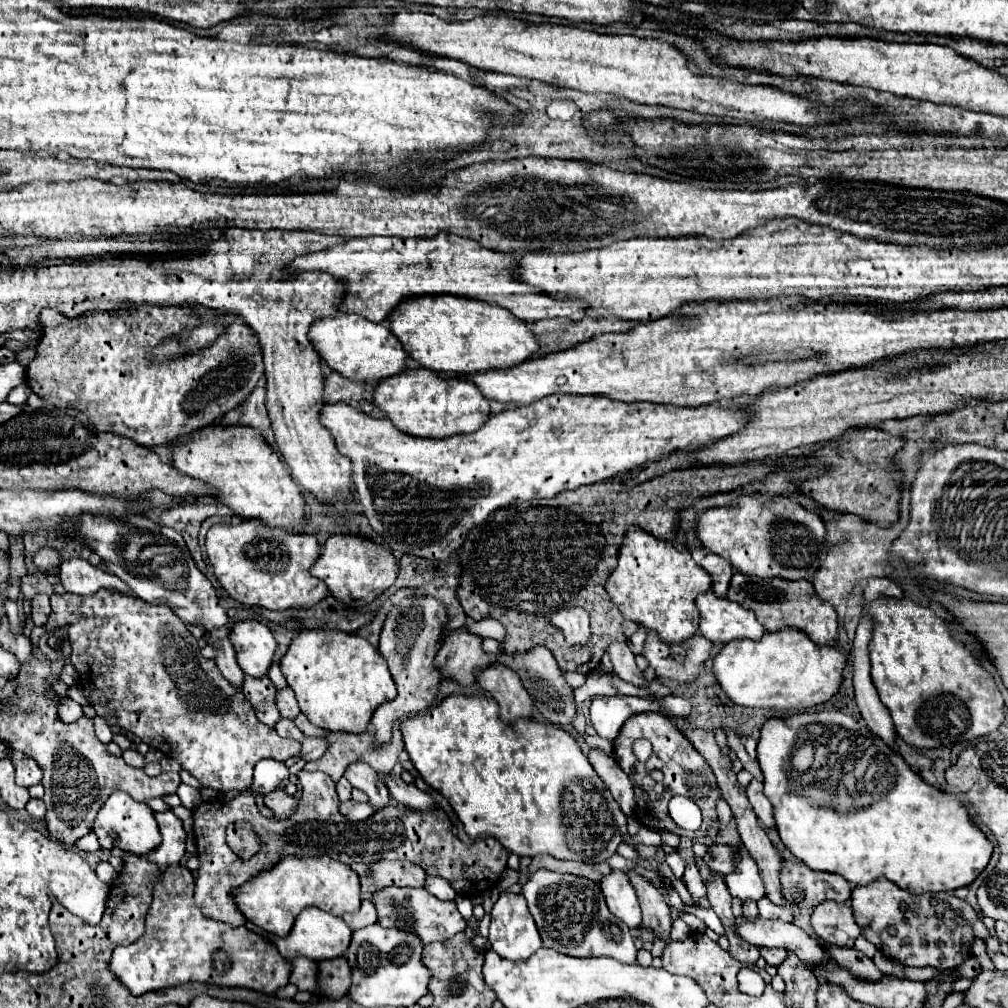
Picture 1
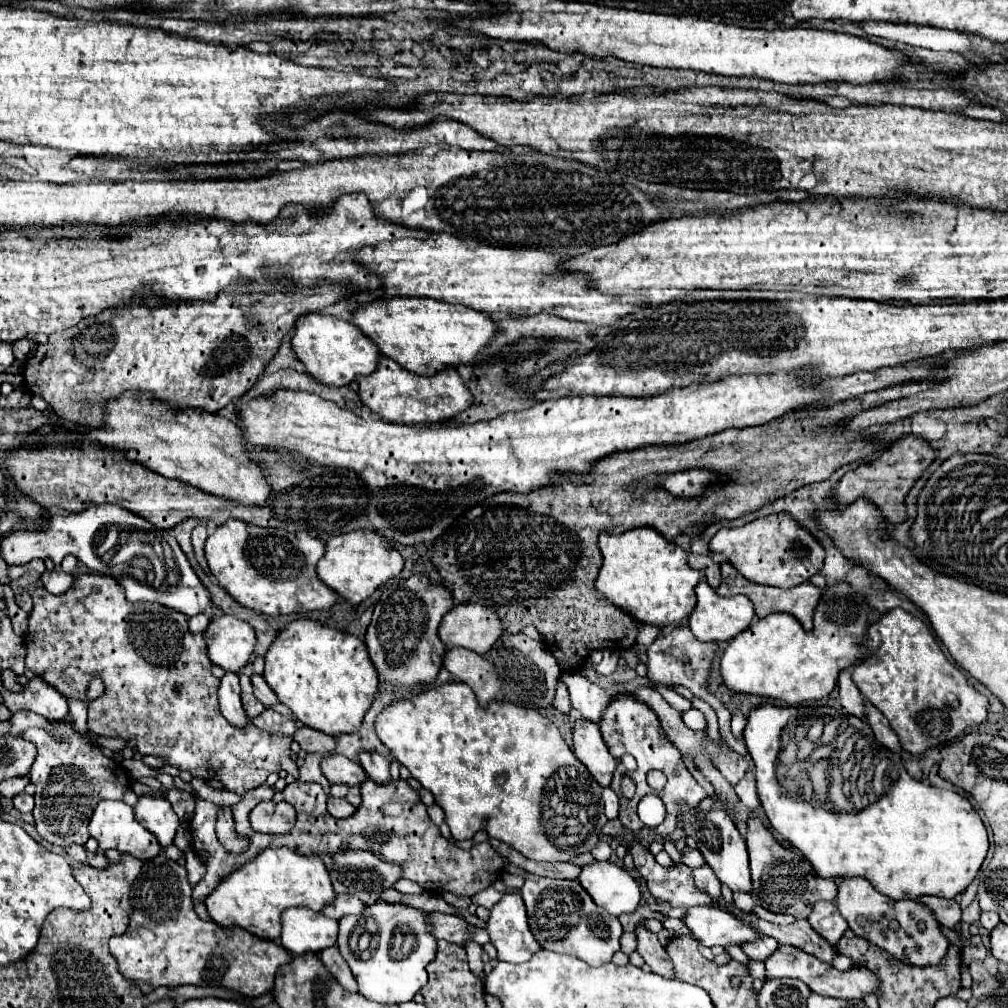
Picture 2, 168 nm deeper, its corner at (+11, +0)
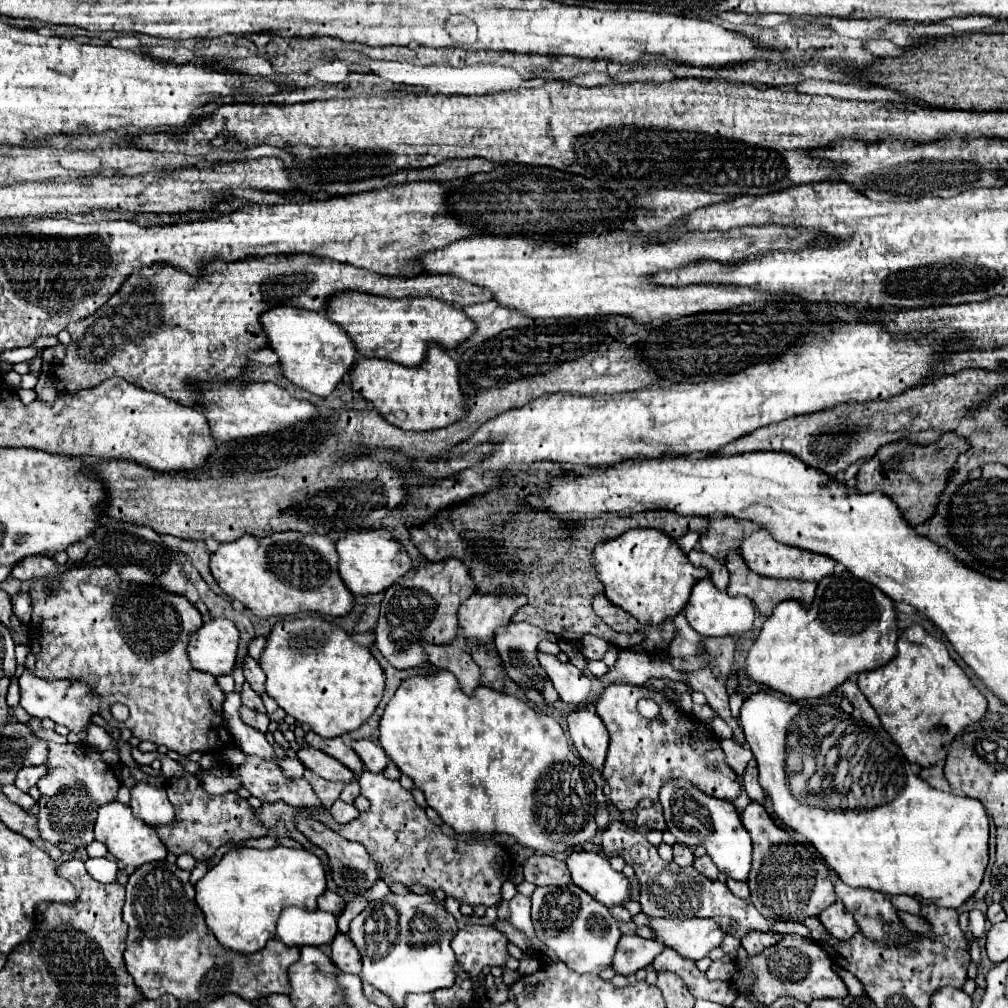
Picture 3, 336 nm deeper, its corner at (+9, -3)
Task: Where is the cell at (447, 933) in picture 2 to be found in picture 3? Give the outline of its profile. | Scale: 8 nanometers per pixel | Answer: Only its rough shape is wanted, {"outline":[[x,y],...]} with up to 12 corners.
{"outline":[[463,926],[451,946],[475,986],[485,966],[505,968],[507,936]]}

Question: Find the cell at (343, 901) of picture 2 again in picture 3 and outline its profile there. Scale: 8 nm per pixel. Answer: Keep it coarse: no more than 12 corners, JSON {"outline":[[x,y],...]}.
{"outline":[[325,890],[317,898],[319,910],[335,912],[341,906],[341,896]]}

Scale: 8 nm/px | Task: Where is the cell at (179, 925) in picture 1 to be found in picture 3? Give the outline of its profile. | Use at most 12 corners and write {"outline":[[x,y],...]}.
{"outline":[[189,872],[129,876],[125,966],[145,998],[291,992],[299,948],[223,948]]}

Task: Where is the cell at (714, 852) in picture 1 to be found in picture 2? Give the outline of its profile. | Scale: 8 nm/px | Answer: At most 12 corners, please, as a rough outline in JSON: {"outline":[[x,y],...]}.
{"outline":[[683,847],[681,861],[695,869],[703,867],[705,859],[699,849]]}

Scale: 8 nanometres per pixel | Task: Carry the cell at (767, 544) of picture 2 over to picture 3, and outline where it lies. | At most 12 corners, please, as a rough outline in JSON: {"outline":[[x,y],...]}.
{"outline":[[763,528],[739,552],[769,578],[831,576],[833,558],[785,546]]}

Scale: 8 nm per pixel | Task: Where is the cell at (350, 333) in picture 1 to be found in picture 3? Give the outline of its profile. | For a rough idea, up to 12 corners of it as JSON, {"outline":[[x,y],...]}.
{"outline":[[293,306],[261,314],[283,376],[329,396],[355,362],[325,314]]}

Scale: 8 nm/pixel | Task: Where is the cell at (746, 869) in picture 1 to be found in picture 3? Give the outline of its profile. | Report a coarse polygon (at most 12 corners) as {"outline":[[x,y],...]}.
{"outline":[[683,778],[663,784],[667,828],[747,880],[751,838],[731,802]]}

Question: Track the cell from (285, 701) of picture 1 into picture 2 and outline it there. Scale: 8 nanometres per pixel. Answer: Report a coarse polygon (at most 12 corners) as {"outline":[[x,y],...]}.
{"outline":[[251,675],[255,697],[271,709],[279,703],[263,675]]}

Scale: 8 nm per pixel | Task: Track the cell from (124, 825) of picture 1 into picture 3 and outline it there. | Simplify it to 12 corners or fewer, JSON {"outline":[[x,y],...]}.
{"outline":[[121,802],[97,810],[95,840],[127,866],[165,860],[153,826]]}

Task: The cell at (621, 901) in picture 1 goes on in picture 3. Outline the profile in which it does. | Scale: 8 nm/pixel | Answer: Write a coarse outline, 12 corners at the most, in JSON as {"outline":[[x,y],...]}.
{"outline":[[597,852],[567,856],[573,884],[603,906],[629,898],[629,880]]}

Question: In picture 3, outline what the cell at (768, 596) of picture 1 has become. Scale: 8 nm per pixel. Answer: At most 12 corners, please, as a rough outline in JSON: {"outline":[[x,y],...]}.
{"outline":[[727,554],[727,594],[749,596],[763,616],[783,600],[813,602],[817,582],[773,580]]}

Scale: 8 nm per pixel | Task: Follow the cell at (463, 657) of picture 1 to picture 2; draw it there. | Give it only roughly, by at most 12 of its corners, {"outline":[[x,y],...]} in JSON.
{"outline":[[455,605],[439,627],[447,649],[485,655],[501,633],[497,613]]}

